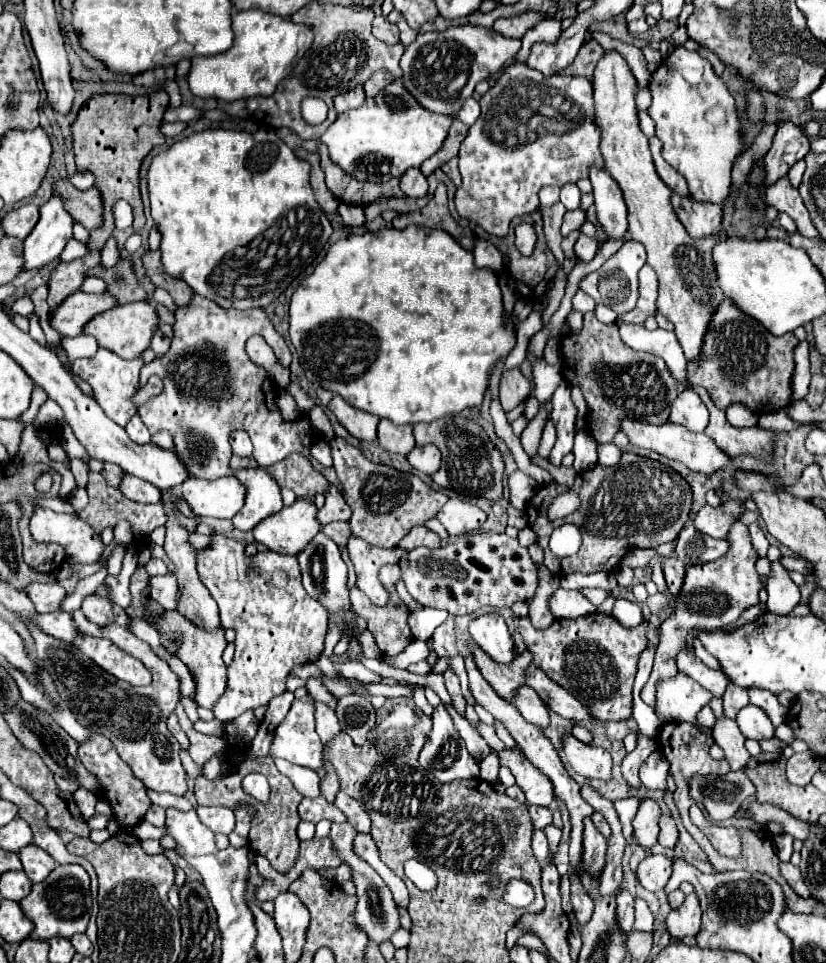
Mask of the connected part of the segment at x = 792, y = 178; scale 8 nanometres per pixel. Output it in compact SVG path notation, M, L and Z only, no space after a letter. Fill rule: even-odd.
M803 160L795 162L795 164L791 166L789 174L787 174L787 178L789 178L789 184L793 184L793 186L799 186L799 184L801 184L801 176L803 176L803 172L805 172L805 162L803 162Z

